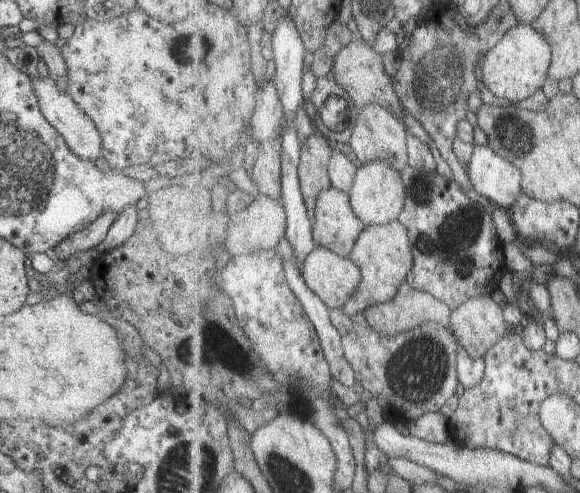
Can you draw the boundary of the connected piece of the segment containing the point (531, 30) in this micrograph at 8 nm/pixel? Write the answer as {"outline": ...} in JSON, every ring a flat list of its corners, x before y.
{"outline":[[521,23,509,31,503,41,485,57,483,81,497,96,511,102,523,101,545,87,554,57,554,49,548,37,533,24]]}

